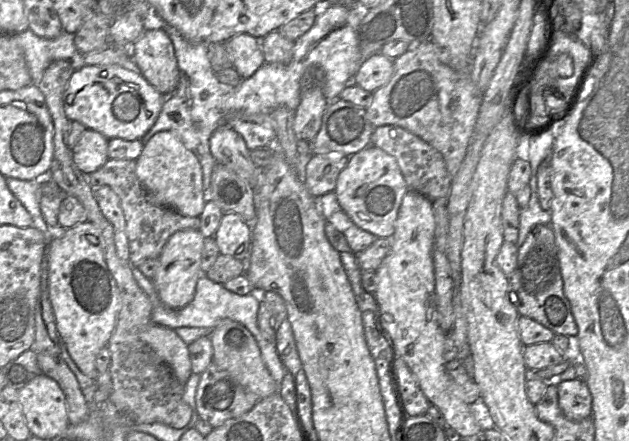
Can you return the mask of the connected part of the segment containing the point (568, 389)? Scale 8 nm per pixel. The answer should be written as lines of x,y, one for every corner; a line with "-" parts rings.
579,379
557,383
558,405
571,421
581,421
592,415
592,396
587,384

